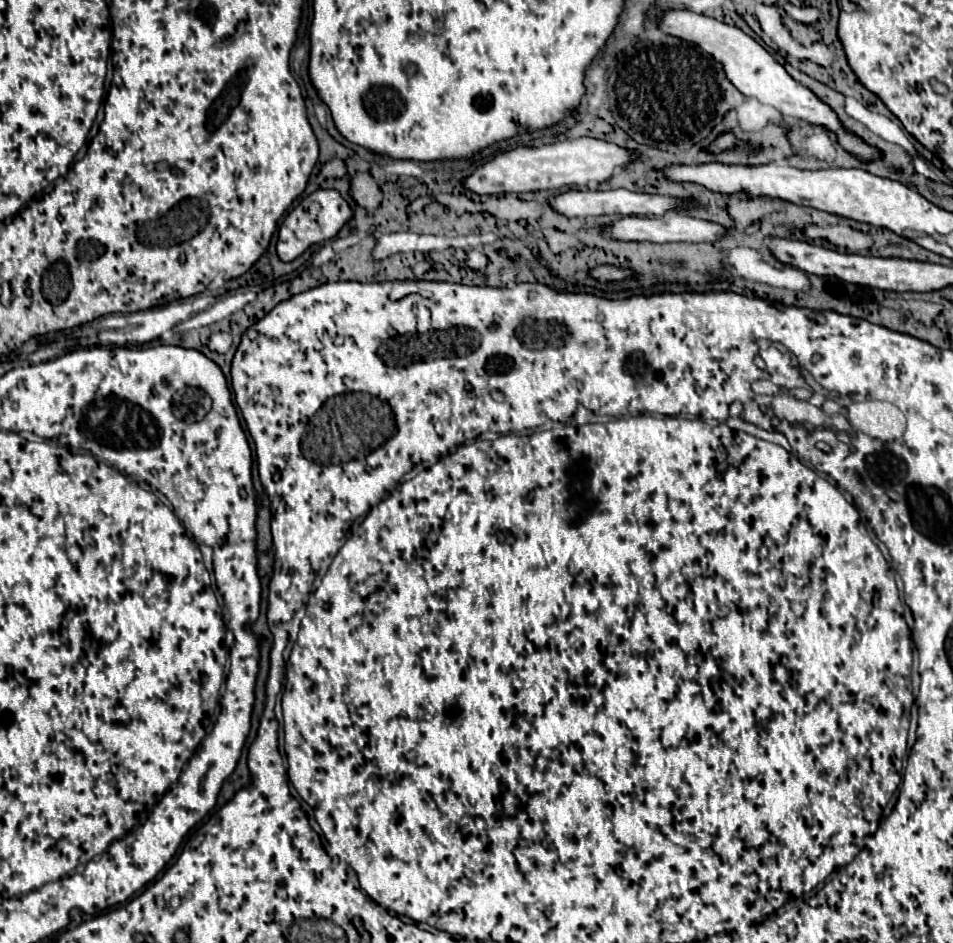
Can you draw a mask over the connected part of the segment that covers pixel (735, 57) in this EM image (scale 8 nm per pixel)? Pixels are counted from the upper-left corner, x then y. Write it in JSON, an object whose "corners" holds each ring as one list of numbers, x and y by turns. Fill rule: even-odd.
{"corners":[[666,9,664,15,662,15,662,19,660,19,658,29,664,31,664,33,668,33,668,35,680,37,684,41,696,43,700,49,704,49,706,53,710,53,716,61,720,61,724,65,724,71,726,71,728,79,732,81,732,85,740,93,744,93,746,97,754,97,760,103,772,105,774,109,778,109,786,117,808,121,812,125,824,125,826,129,830,129,830,131,834,131,838,135,838,143,848,153,852,153,854,157,858,157,862,161,872,161,872,159,880,157,880,153,874,147,870,147,862,139,846,133,842,129,840,119,836,117,836,113,826,103,822,103,810,89,806,89,804,85,796,83,784,71,784,67,774,61,774,57,764,47,760,47,752,37,748,37,746,33,742,33,738,27,720,23,720,21,712,19,712,17,698,15,698,13,688,11,688,9]]}

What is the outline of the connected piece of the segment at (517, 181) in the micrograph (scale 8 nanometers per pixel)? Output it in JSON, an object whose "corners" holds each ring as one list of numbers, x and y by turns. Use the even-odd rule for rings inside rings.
{"corners":[[578,137,566,139,552,145,540,147,516,147,504,153,498,153,494,159,486,161,472,175,462,179,464,189,478,195,498,195,498,193,524,193,524,191,546,191,546,189,562,189,572,185,588,185,590,181,608,181,612,177,614,167,624,167,638,155,622,149,614,143,600,141,594,137]]}

